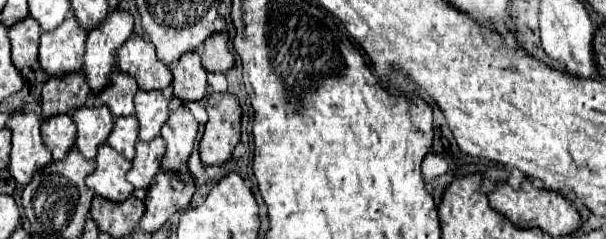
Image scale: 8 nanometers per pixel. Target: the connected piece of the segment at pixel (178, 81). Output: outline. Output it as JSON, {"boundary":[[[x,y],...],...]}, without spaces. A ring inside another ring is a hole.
{"boundary":[[[197,51],[185,53],[173,69],[173,91],[183,101],[199,101],[207,91],[207,71]]]}

